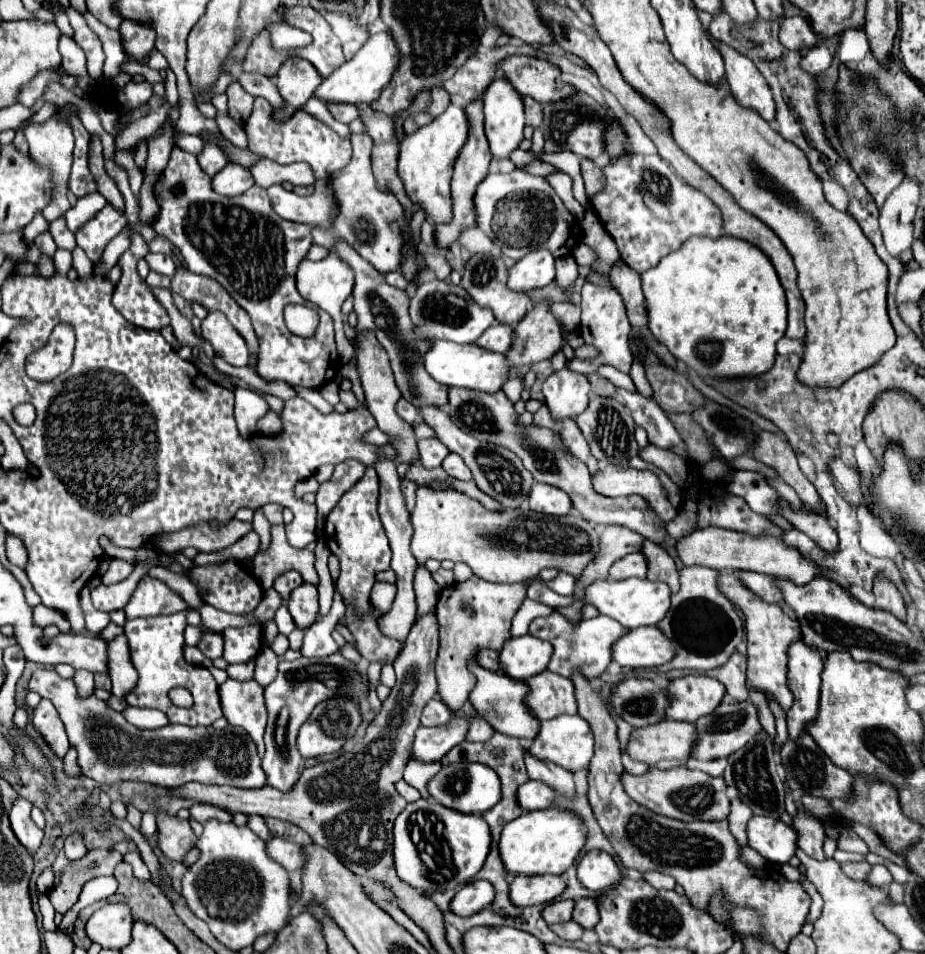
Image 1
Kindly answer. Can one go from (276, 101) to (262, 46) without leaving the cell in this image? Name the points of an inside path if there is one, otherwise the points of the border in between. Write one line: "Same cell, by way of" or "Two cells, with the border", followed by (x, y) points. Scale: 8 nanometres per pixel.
Two cells, with the border (241, 69), (249, 73), (268, 75), (271, 79), (276, 80)

